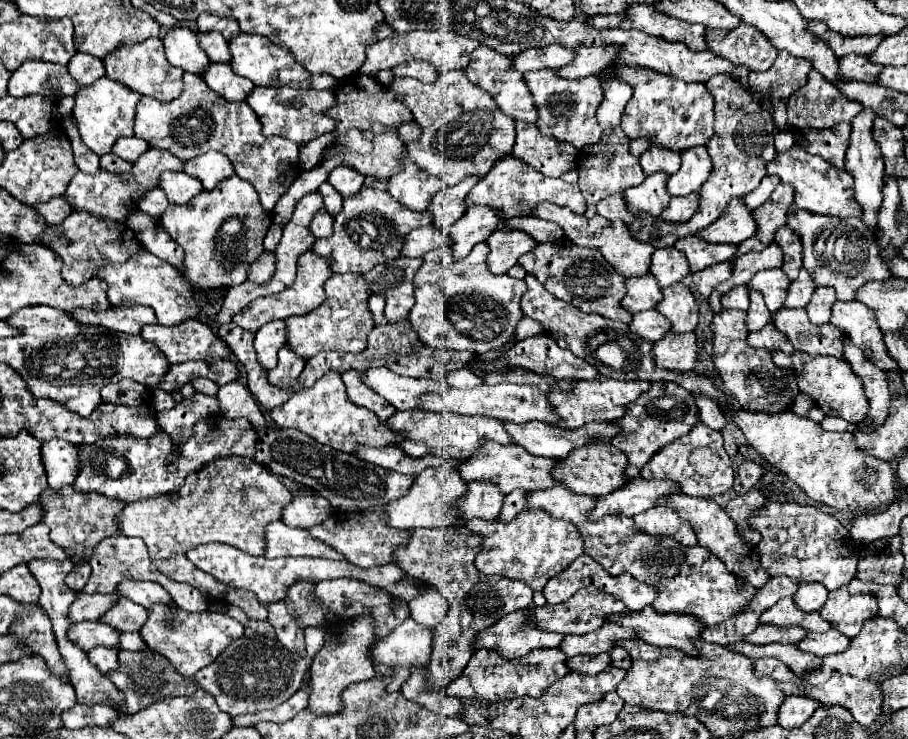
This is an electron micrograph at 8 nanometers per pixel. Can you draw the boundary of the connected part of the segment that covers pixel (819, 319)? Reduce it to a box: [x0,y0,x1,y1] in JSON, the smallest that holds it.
[806,287,836,325]

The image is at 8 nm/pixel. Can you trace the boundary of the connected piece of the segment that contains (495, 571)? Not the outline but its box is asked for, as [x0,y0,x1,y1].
[466,507,584,591]

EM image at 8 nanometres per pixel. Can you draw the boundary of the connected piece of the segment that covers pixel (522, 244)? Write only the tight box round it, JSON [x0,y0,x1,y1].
[486,229,536,275]

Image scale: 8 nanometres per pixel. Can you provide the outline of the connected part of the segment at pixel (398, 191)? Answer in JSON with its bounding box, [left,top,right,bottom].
[388,153,444,209]

